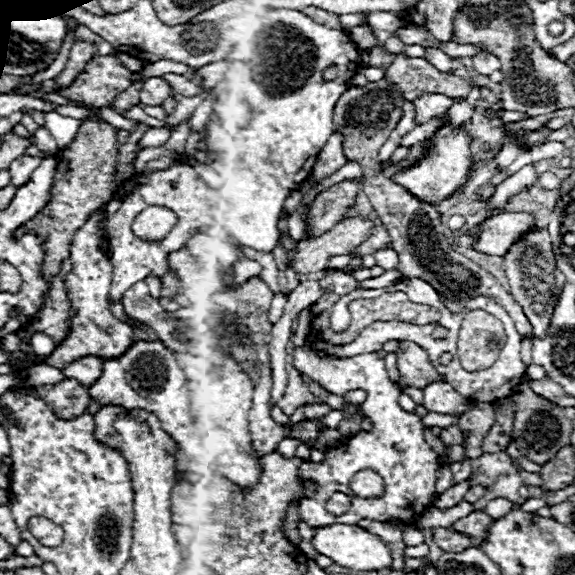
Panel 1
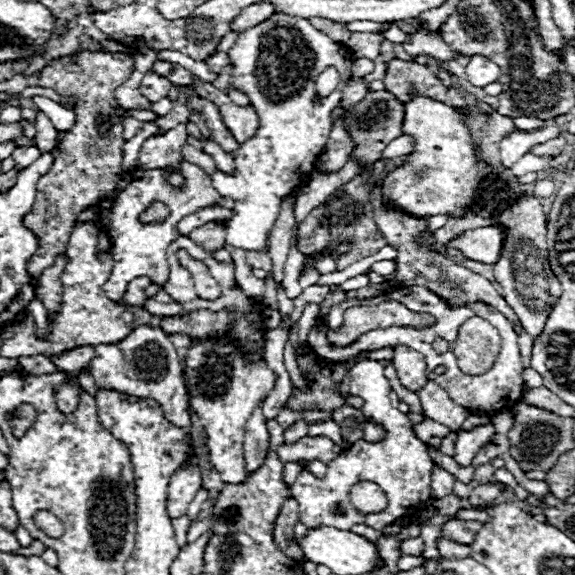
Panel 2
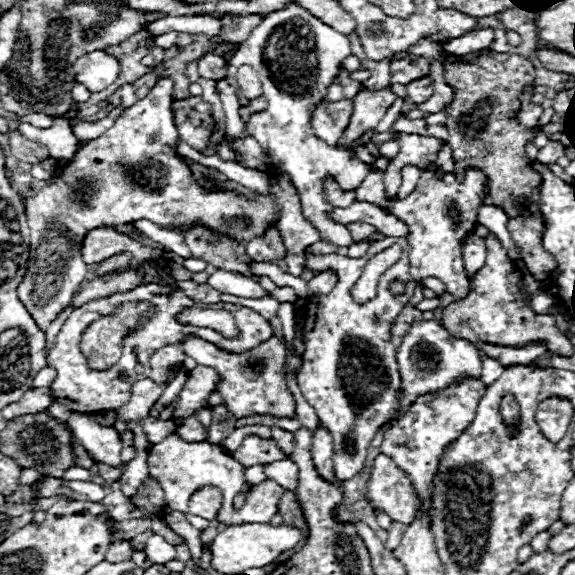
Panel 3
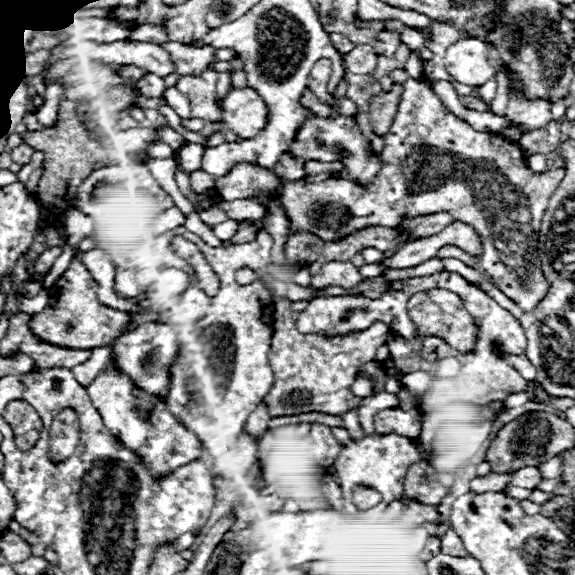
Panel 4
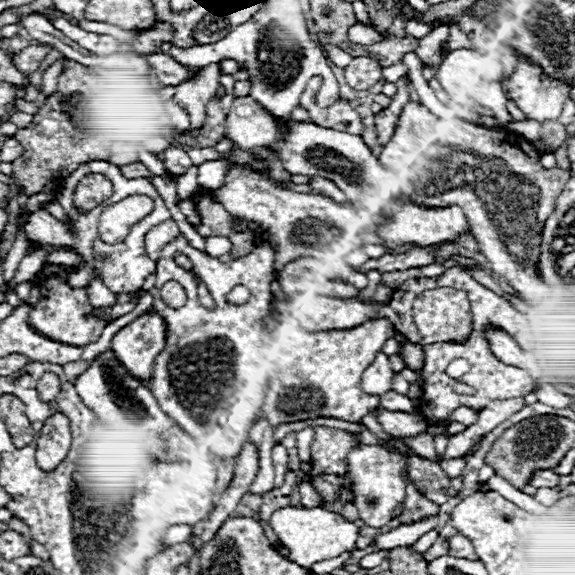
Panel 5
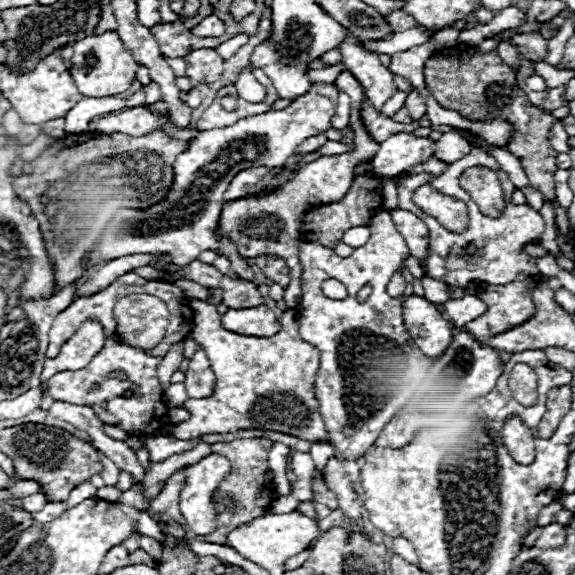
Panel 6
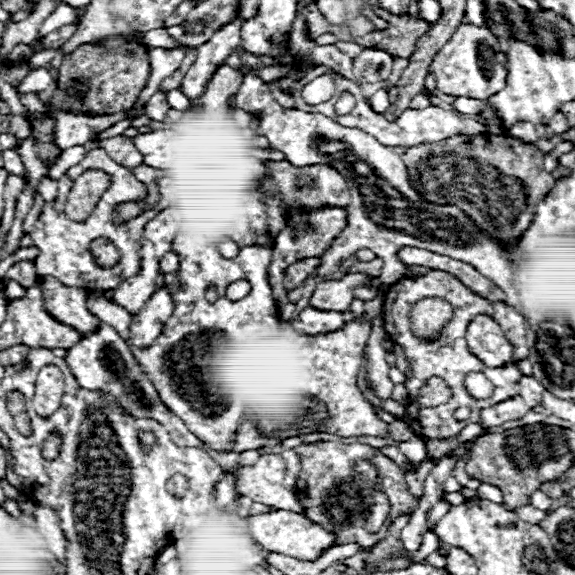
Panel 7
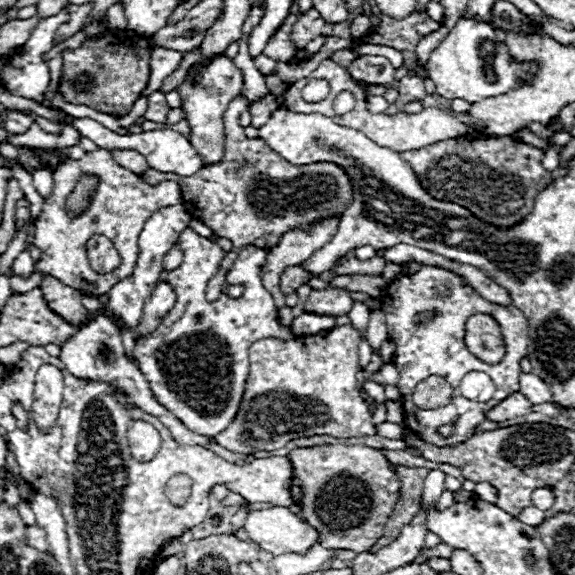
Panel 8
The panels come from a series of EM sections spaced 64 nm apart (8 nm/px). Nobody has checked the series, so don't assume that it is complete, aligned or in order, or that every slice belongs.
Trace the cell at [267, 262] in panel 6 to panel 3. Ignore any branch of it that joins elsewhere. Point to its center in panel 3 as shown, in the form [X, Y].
[266, 248]

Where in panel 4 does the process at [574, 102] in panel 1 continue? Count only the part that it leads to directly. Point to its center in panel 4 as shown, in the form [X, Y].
[522, 23]

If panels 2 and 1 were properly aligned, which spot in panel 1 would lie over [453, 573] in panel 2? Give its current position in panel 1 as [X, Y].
[454, 565]

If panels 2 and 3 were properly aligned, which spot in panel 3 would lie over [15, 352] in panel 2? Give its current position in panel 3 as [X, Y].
[559, 352]

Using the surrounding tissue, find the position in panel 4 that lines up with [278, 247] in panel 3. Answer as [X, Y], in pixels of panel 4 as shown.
[293, 239]

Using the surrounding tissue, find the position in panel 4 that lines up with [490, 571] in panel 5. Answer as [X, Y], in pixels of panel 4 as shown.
[482, 570]

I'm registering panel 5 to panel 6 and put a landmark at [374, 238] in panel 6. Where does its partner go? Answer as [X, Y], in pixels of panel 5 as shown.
[195, 245]

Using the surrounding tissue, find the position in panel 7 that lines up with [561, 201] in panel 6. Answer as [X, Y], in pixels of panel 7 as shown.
[13, 201]

